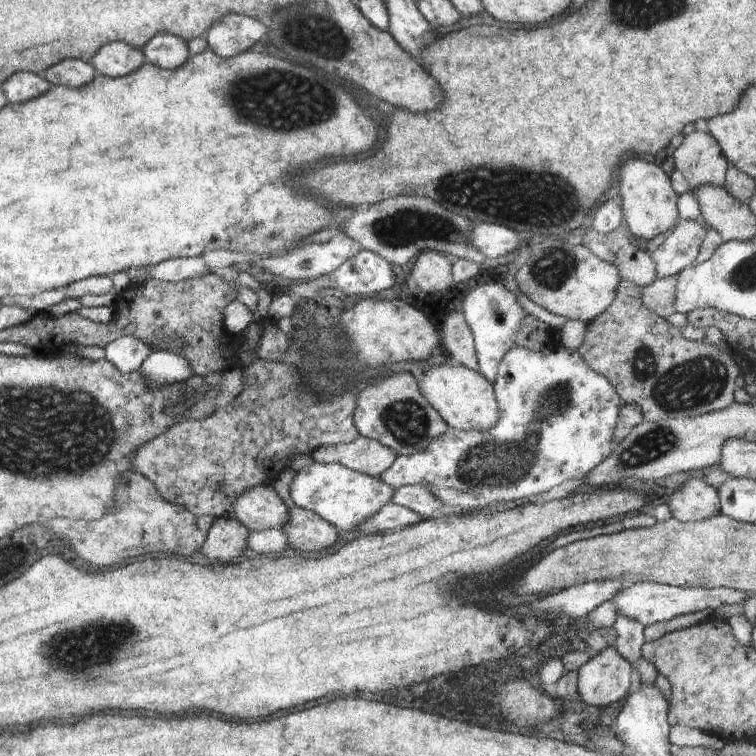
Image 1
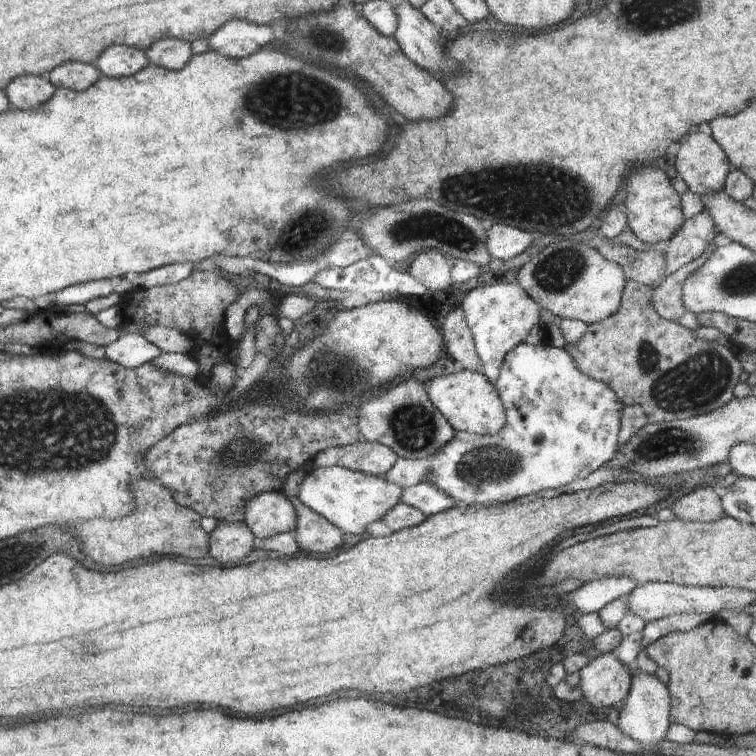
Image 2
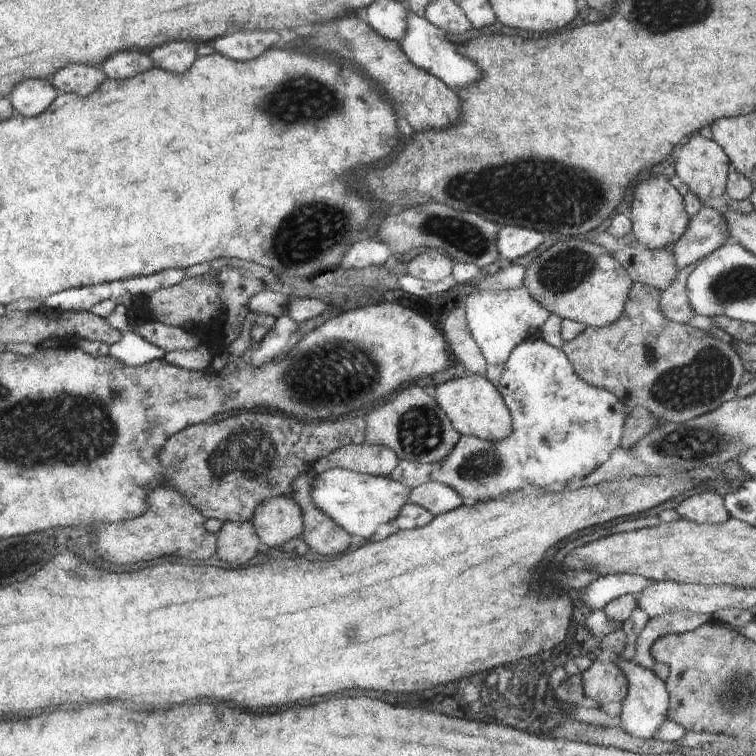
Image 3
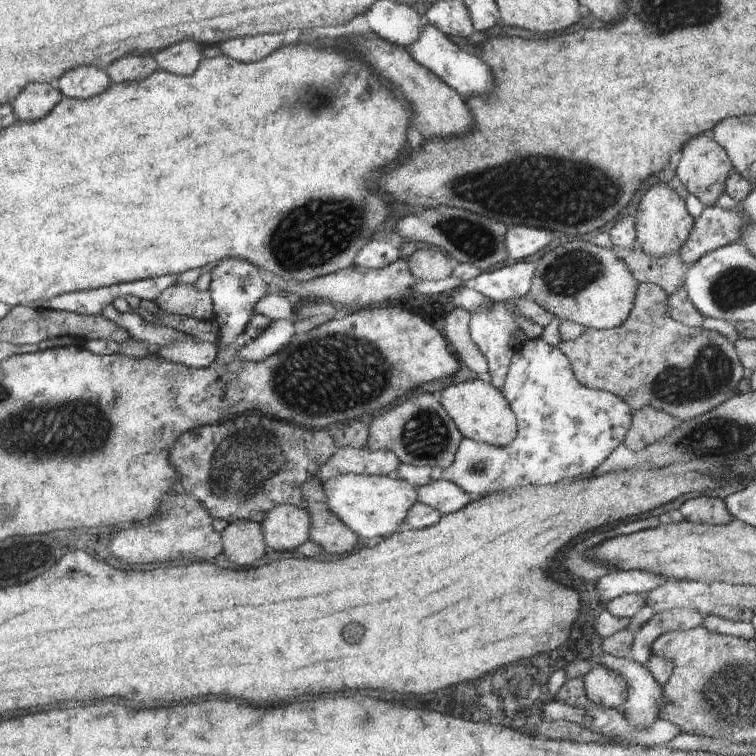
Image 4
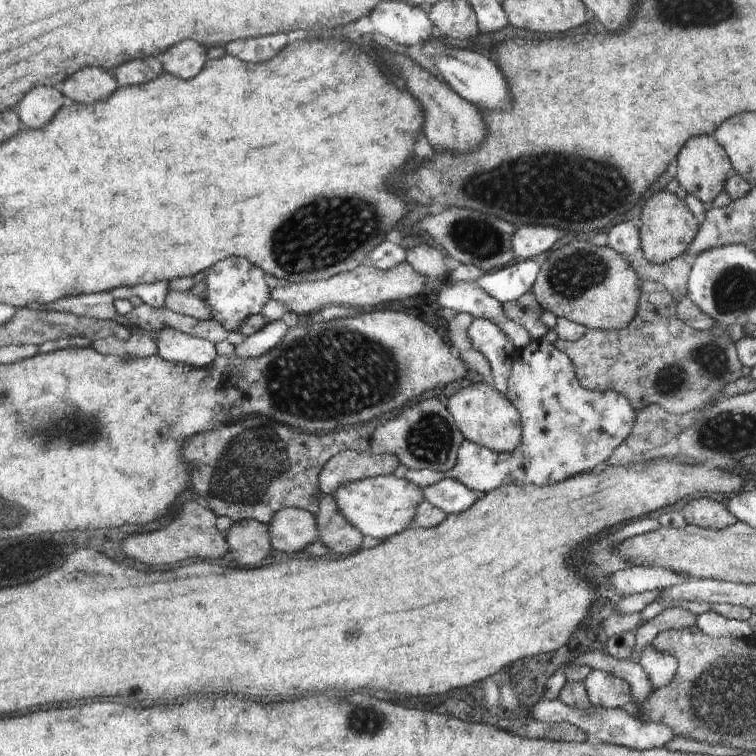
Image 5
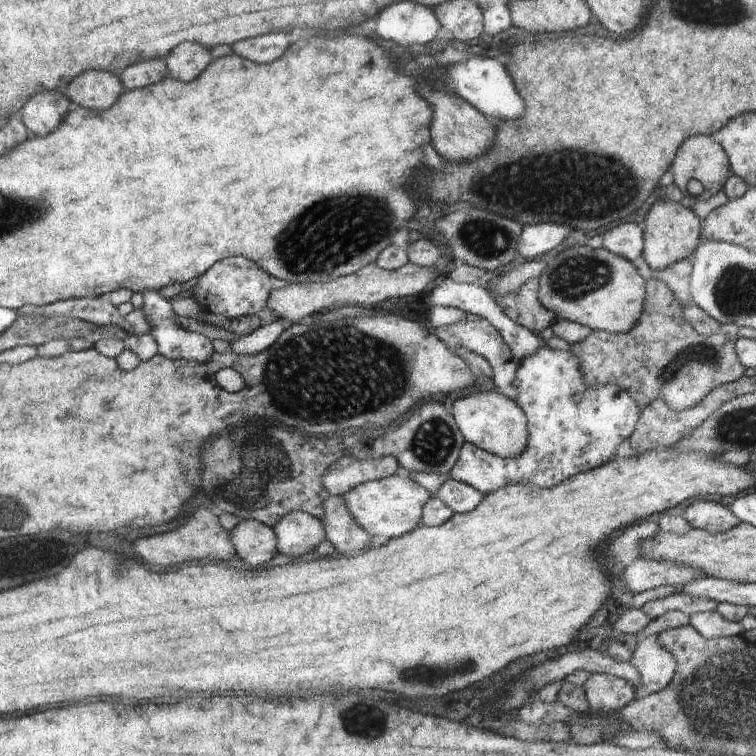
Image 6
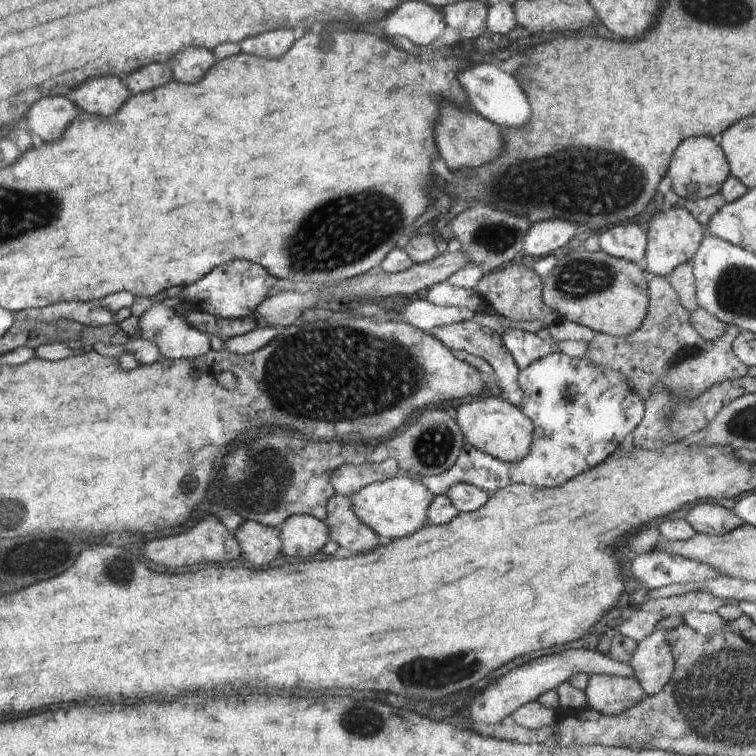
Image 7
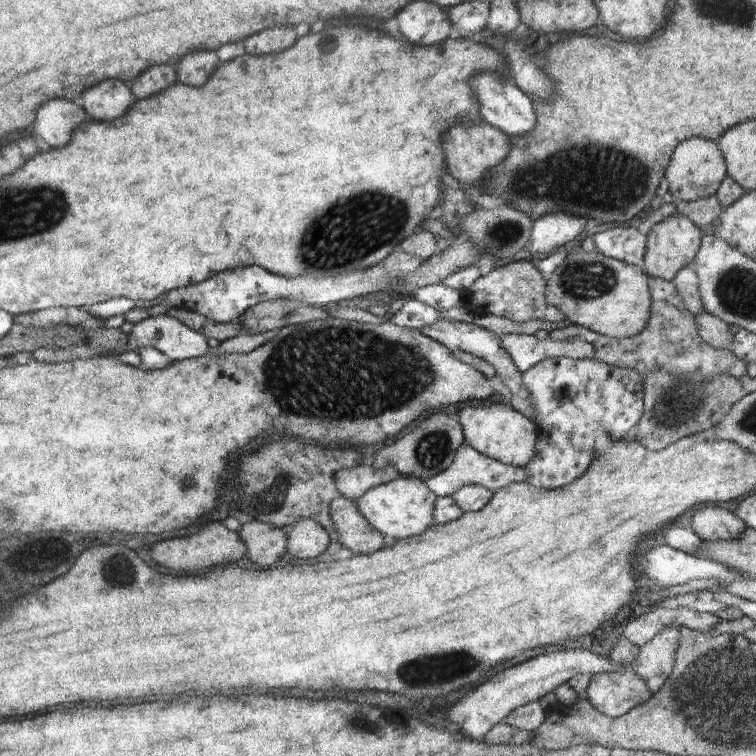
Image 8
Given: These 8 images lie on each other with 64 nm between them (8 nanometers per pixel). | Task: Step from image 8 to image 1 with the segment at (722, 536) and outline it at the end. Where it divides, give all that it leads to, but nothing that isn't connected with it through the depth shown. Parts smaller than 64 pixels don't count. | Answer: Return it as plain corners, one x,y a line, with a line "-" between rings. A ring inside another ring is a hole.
690,478
677,492
669,496
668,504
674,518
686,520
704,520
714,514
720,514
721,506
717,490
706,480

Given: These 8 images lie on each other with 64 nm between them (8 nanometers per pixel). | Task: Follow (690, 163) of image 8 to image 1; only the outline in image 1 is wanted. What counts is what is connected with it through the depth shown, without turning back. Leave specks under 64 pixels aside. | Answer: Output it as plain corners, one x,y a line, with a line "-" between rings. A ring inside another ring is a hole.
691,128
674,152
674,162
692,191
700,186
722,187
730,165
712,135

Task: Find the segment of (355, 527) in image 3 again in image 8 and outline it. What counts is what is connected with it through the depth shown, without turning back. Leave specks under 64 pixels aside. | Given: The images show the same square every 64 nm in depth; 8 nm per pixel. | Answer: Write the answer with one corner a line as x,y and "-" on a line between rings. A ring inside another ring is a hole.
398,477
396,480
380,486
374,486
372,490
364,492
355,502
358,512
366,518
366,522
376,528
383,536
392,538
410,538
416,534
422,534
432,520
436,496
425,481
416,477

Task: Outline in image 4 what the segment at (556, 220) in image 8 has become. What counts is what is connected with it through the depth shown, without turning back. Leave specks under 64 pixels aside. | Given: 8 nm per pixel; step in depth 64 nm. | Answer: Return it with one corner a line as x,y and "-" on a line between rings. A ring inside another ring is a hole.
512,225
504,236
504,246
510,261
519,261
550,244
550,230
528,227
524,225

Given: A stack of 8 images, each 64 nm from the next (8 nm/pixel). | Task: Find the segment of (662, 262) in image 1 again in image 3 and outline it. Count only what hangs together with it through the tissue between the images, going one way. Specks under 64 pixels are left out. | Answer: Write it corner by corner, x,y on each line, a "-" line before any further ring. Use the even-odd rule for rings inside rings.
702,207
696,216
690,216
686,232
670,248
676,260
676,268
684,269
699,262
717,248
726,245
726,240
732,240
732,236
728,234
720,210

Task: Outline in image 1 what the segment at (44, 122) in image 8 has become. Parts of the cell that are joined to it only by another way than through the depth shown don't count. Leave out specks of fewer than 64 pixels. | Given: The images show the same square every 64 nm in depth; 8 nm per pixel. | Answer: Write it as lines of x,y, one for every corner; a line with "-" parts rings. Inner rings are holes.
16,72
2,84
2,90
4,90
8,102
26,102
26,100
50,90
50,84
44,78
40,78
38,74

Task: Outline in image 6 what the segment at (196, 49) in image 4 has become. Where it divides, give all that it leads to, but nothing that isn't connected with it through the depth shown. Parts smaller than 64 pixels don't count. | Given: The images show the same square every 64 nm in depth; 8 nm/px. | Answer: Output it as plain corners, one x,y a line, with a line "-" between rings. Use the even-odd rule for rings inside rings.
194,42
178,44
168,56
162,58
172,74
172,78
190,82
194,80
210,62
210,52

